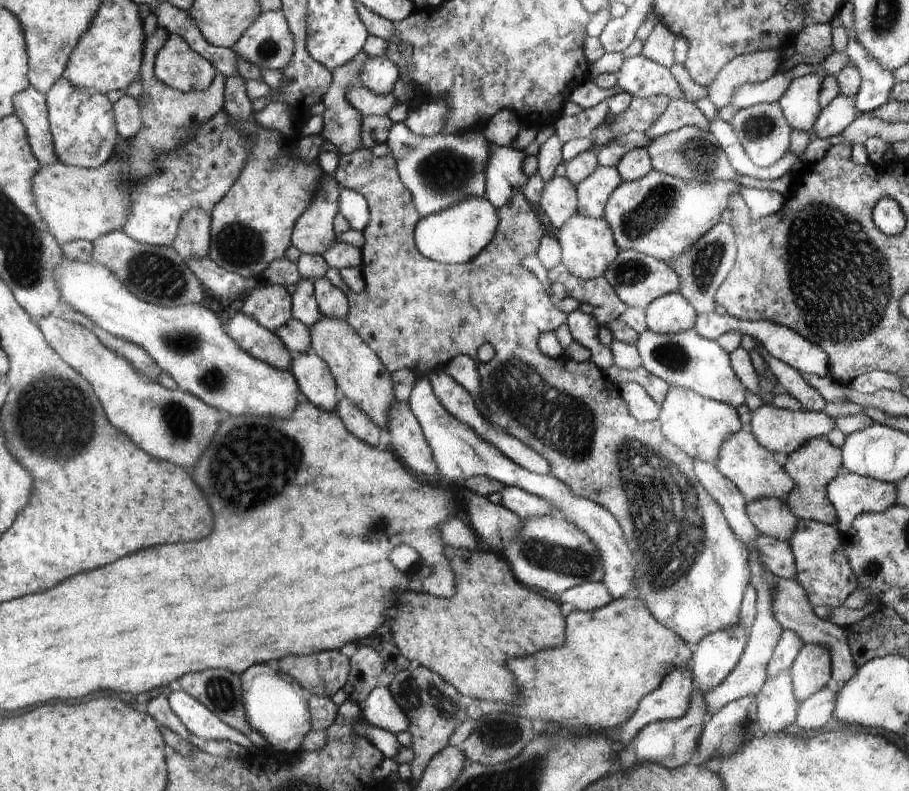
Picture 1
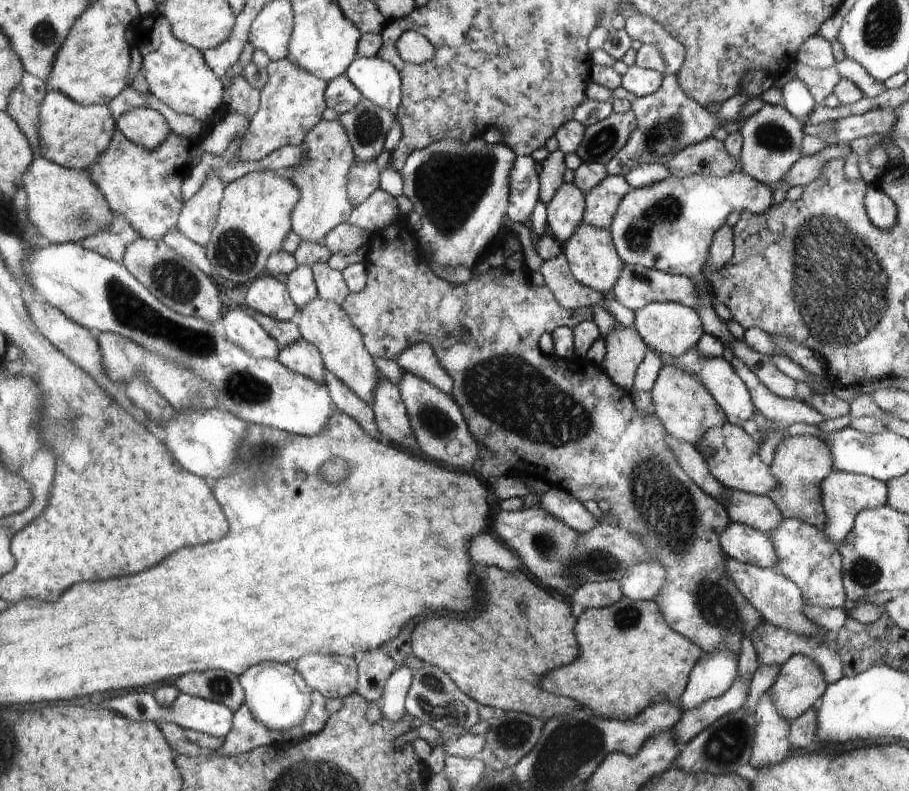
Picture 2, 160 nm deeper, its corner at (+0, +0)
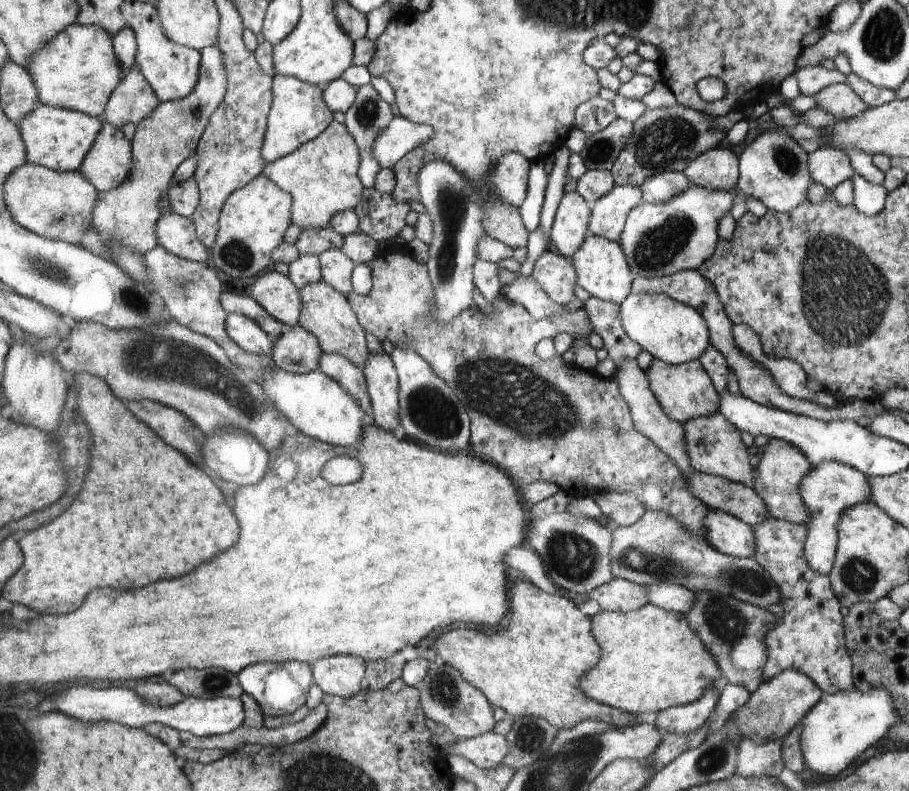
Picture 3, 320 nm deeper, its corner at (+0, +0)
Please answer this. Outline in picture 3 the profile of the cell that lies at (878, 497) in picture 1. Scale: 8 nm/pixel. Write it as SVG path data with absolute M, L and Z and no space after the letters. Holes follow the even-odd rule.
M824 461L812 467L811 472L802 480L799 488L805 506L811 517L806 525L807 533L803 553L808 566L827 577L834 568L835 554L838 552L840 515L855 504L870 501L867 476L852 466L836 461Z

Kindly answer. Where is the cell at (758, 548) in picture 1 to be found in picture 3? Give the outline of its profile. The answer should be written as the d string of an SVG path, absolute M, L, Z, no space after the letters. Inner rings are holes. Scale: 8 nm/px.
M711 509L706 518L705 534L706 540L722 554L742 558L754 556L754 528L728 511Z

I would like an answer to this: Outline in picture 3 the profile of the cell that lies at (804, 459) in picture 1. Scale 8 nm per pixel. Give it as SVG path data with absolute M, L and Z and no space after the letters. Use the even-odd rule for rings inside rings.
M774 437L765 444L762 458L757 465L755 482L751 485L766 503L770 517L788 521L792 524L805 526L808 524L811 514L804 504L802 492L800 492L799 488L802 480L811 472L812 467L807 455L784 439Z

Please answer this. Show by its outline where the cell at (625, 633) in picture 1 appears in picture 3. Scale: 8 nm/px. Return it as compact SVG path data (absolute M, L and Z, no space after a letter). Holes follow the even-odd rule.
M650 603L634 613L600 611L591 618L592 632L600 646L604 644L604 662L584 678L584 690L592 694L596 702L628 711L633 715L652 718L657 713L671 707L687 705L698 701L723 676L715 656L708 650L700 634L692 630L686 615L669 611Z

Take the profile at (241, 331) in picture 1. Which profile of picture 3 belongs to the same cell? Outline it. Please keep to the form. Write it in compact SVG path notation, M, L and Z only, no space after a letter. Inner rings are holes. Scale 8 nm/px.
M228 313L227 333L246 353L267 355L273 352L275 344L272 344L270 335L247 315Z

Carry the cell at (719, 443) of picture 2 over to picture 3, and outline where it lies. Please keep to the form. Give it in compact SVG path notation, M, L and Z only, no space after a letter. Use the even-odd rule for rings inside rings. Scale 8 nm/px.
M720 410L707 417L691 418L683 424L685 447L693 470L711 474L732 482L744 483L752 474L744 442L740 442L738 428Z

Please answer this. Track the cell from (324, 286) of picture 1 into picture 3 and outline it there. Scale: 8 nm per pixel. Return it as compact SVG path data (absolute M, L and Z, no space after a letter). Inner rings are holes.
M332 247L327 252L319 254L319 261L324 282L345 295L354 289L352 276L356 265L342 252L341 247Z

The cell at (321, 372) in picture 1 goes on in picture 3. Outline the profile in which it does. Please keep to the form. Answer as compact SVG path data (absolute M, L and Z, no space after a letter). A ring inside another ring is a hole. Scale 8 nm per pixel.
M295 326L276 339L272 356L278 369L304 374L318 370L323 353L315 335L304 327Z

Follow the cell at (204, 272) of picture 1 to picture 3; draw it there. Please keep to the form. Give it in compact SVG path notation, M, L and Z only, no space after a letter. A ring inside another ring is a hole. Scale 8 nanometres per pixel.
M168 211L158 219L155 235L157 244L173 255L198 262L210 260L209 249L198 240L191 218Z

